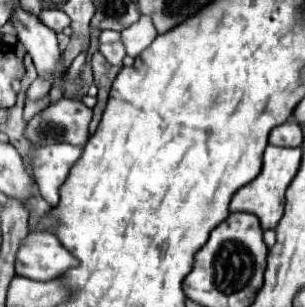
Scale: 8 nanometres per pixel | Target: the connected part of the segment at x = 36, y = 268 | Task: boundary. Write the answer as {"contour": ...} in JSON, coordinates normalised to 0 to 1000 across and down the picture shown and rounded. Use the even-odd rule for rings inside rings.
{"contour":[[[98,752],[52,831],[52,889],[118,915],[190,909],[230,870],[243,870],[243,831],[203,805],[177,759]]]}

